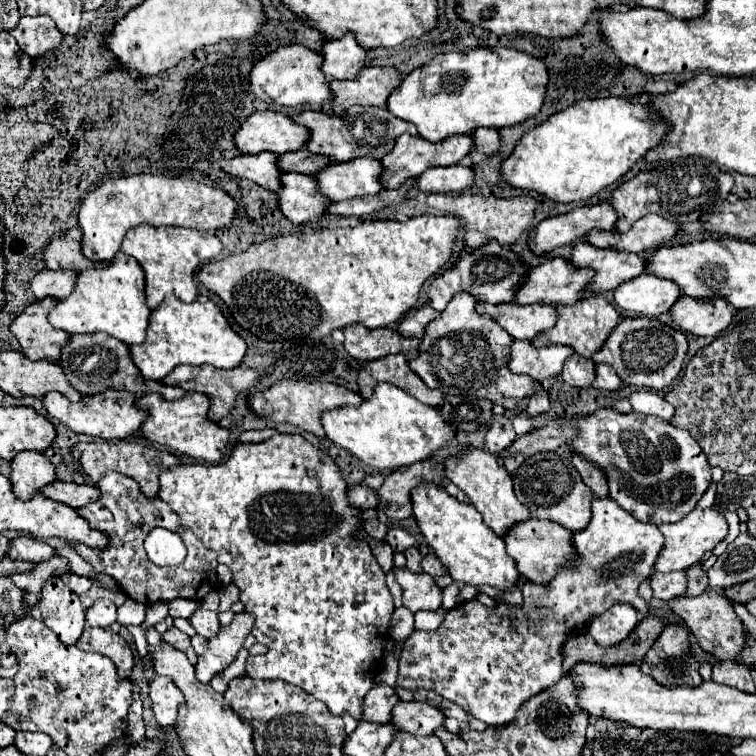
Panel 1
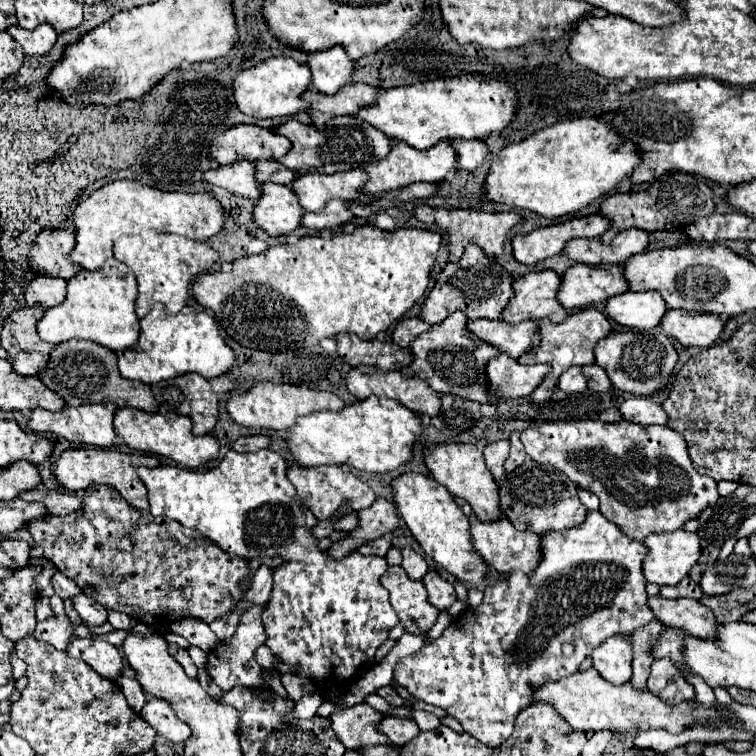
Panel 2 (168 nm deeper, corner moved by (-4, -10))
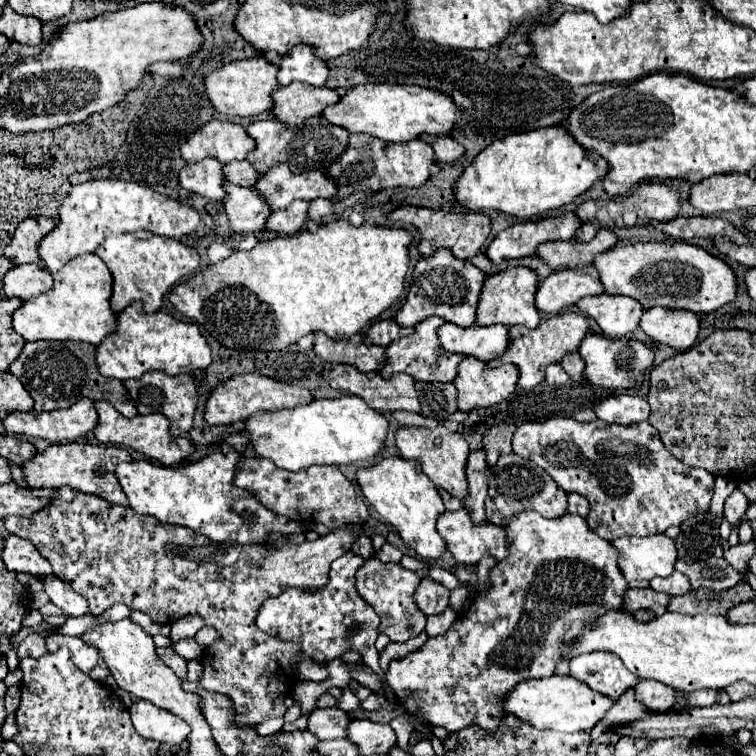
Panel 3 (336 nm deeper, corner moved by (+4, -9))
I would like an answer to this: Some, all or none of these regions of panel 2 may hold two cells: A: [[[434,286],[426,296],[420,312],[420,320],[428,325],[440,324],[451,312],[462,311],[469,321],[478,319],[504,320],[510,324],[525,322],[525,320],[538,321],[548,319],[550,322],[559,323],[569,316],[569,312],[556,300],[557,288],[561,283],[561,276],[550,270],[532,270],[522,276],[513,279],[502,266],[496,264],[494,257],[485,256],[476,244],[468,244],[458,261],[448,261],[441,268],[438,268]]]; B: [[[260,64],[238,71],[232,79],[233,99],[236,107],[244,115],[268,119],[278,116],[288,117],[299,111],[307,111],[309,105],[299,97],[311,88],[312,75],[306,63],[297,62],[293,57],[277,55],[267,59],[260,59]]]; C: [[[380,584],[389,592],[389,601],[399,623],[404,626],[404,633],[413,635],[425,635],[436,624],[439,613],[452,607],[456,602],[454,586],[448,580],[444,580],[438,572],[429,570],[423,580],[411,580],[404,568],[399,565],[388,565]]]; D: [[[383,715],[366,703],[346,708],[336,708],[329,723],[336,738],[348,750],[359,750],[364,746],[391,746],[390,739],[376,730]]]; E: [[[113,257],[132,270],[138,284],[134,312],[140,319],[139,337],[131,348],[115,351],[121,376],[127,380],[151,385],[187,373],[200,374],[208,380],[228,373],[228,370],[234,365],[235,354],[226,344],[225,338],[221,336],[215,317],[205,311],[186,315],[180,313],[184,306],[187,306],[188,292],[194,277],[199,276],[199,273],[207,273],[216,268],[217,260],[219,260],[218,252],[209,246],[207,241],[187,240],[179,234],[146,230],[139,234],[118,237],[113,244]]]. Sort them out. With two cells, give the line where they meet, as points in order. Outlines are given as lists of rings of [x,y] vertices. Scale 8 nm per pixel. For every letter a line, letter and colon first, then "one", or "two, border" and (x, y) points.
A: two, border (513, 279), (511, 281), (512, 294), (500, 313), (501, 318)
B: one
C: two, border (421, 580), (427, 591), (427, 600), (439, 612)
D: one
E: two, border (179, 313), (170, 314), (159, 302), (155, 302), (140, 319)

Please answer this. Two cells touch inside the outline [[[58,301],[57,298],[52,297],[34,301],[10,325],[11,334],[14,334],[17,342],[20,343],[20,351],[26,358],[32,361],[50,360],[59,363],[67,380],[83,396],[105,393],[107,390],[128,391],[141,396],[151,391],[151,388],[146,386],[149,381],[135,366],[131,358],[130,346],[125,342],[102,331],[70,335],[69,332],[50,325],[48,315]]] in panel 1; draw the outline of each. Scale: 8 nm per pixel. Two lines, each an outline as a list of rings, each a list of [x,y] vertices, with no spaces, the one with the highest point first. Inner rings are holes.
[[[52,297],[34,301],[10,325],[11,334],[20,343],[20,351],[29,360],[59,363],[64,346],[72,339],[69,332],[54,328],[48,320],[48,315],[58,301]]]
[[[102,331],[73,334],[61,352],[59,365],[73,388],[83,396],[105,393],[107,390],[128,391],[141,396],[151,391],[146,386],[149,381],[143,377],[131,358],[130,346]]]

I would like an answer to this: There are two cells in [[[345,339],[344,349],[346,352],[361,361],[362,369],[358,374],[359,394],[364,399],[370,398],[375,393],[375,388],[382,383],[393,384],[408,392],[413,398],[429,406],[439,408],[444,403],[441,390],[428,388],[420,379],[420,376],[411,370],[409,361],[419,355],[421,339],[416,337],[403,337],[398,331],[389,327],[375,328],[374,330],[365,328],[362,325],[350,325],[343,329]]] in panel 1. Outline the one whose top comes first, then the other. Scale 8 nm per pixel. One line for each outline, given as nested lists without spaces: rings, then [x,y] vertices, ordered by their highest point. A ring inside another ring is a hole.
[[[350,325],[343,329],[346,352],[361,362],[379,360],[389,354],[403,353],[408,361],[419,355],[421,339],[403,337],[389,327],[365,328],[362,325]]]
[[[403,353],[389,354],[379,360],[372,360],[361,363],[362,369],[358,374],[359,394],[364,399],[370,398],[375,393],[375,388],[382,383],[393,384],[397,388],[401,388],[408,392],[413,398],[417,398],[420,402],[428,404],[429,406],[439,408],[444,403],[444,397],[441,390],[428,388],[426,384],[420,379],[420,376],[411,370],[408,359]]]

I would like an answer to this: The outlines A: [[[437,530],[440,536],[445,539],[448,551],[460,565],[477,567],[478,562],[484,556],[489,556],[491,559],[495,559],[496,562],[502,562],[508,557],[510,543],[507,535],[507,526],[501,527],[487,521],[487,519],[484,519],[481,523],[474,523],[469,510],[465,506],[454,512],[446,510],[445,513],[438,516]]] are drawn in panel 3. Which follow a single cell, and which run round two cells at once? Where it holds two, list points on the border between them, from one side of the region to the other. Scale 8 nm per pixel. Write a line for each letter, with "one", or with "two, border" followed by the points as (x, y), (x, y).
A: one

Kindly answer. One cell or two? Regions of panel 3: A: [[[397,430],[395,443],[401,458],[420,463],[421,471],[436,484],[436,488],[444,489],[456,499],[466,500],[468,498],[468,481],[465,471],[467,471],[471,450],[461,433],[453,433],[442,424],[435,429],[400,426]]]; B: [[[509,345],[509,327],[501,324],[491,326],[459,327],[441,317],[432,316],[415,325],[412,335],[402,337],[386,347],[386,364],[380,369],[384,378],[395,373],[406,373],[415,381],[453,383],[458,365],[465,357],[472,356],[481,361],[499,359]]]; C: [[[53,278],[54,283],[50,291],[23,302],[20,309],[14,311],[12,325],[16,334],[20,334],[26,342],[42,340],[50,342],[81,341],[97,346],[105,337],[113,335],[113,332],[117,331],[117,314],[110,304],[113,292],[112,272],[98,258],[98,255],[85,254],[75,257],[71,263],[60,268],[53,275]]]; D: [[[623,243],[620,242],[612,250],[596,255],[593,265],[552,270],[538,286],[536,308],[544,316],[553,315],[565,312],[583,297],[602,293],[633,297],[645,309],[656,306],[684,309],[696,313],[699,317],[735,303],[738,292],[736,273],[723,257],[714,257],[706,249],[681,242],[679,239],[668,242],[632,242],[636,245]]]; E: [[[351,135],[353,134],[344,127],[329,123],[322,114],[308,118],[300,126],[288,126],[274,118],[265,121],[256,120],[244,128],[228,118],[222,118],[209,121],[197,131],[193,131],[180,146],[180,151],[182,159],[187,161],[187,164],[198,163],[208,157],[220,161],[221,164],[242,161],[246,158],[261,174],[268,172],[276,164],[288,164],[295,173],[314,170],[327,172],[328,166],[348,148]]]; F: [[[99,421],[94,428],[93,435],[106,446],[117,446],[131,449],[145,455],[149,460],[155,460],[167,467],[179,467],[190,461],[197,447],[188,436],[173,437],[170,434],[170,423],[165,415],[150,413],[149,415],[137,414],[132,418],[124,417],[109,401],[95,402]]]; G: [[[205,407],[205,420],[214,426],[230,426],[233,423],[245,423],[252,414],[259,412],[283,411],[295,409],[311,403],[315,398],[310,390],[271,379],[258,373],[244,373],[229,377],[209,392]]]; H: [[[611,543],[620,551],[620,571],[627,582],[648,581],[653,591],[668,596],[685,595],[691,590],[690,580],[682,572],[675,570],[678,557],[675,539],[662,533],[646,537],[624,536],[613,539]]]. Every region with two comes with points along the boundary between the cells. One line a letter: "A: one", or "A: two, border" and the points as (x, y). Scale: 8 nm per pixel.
A: one
B: two, border (445, 320), (436, 331), (440, 344), (450, 353), (461, 353), (465, 356)
C: one
D: two, border (594, 264), (593, 266), (598, 273), (598, 278), (605, 292)
E: two, border (245, 128), (247, 134), (254, 141), (254, 147), (244, 157)
F: one
G: one
H: two, border (675, 570), (668, 576), (655, 576), (649, 582)

